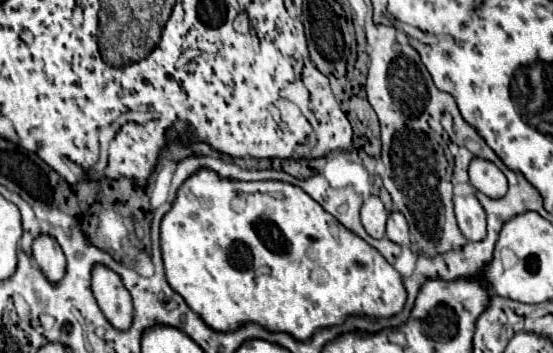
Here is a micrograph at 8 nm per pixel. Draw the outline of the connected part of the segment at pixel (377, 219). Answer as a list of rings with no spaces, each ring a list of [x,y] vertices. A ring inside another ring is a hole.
[[[368,196],[364,202],[362,202],[362,208],[360,208],[360,218],[362,218],[362,224],[366,228],[366,232],[374,238],[382,238],[386,234],[386,220],[388,220],[388,212],[384,210],[384,204],[378,196]]]

